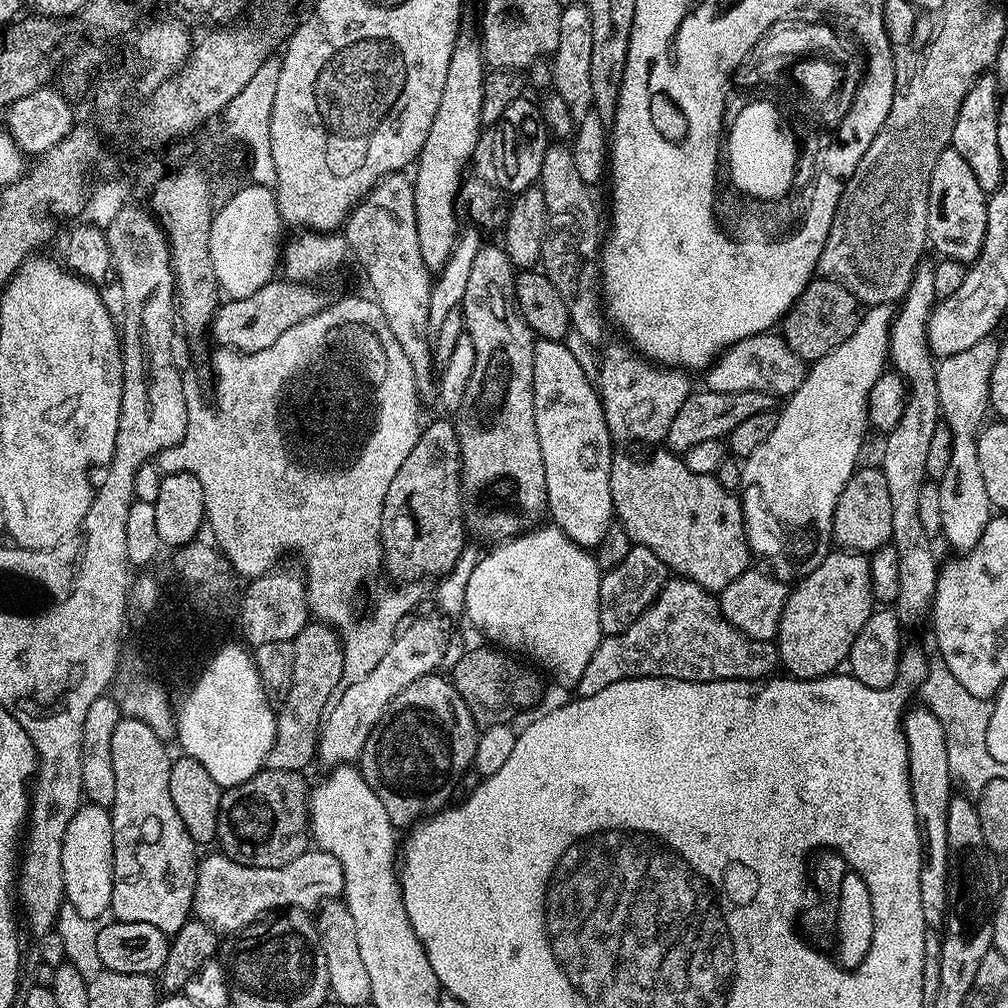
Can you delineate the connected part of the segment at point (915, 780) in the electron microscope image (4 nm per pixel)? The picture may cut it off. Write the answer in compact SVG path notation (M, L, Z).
M909 707L904 714L904 737L908 747L908 777L910 792L914 798L914 814L916 825L920 831L920 846L924 850L924 861L920 864L918 874L918 895L922 902L922 918L929 929L943 929L944 919L948 916L948 851L946 850L946 810L954 795L954 781L950 774L950 762L946 754L946 734L942 730L942 722L934 718L934 714L926 707Z

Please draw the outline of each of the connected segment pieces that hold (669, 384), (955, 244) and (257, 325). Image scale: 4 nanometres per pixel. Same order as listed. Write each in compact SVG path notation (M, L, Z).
M621 342L621 344L605 343L602 348L603 360L601 361L600 377L598 379L598 391L602 410L606 418L606 426L612 431L613 437L620 440L641 440L648 446L656 446L659 442L667 441L670 425L674 422L678 410L682 410L682 402L691 396L694 385L688 381L687 371L673 368L671 366L661 366L646 356L641 356L631 344Z
M944 148L934 162L928 183L926 222L931 247L936 247L943 259L957 260L965 266L971 264L978 258L985 237L987 205L988 196L978 186L978 178L974 178L974 170L970 170L966 158L956 148Z
M273 278L266 286L262 286L262 290L250 294L250 298L225 299L214 314L210 336L213 336L224 350L245 354L266 350L281 337L284 330L297 326L321 309L322 301L310 288L307 283Z

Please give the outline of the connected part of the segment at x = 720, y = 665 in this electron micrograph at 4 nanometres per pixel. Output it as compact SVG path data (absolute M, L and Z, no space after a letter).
M672 578L665 583L656 600L640 615L632 625L617 636L604 636L594 658L590 658L582 678L578 678L574 689L577 697L593 696L598 690L606 690L619 680L633 676L665 676L675 680L690 682L710 682L711 680L762 680L773 675L780 664L780 655L771 640L755 640L740 632L722 614L719 599L692 580Z

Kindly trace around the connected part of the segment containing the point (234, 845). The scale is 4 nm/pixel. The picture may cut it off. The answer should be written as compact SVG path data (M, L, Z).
M265 767L254 778L220 794L216 840L219 851L231 860L255 868L277 868L294 862L310 848L308 793L310 784L299 772Z

